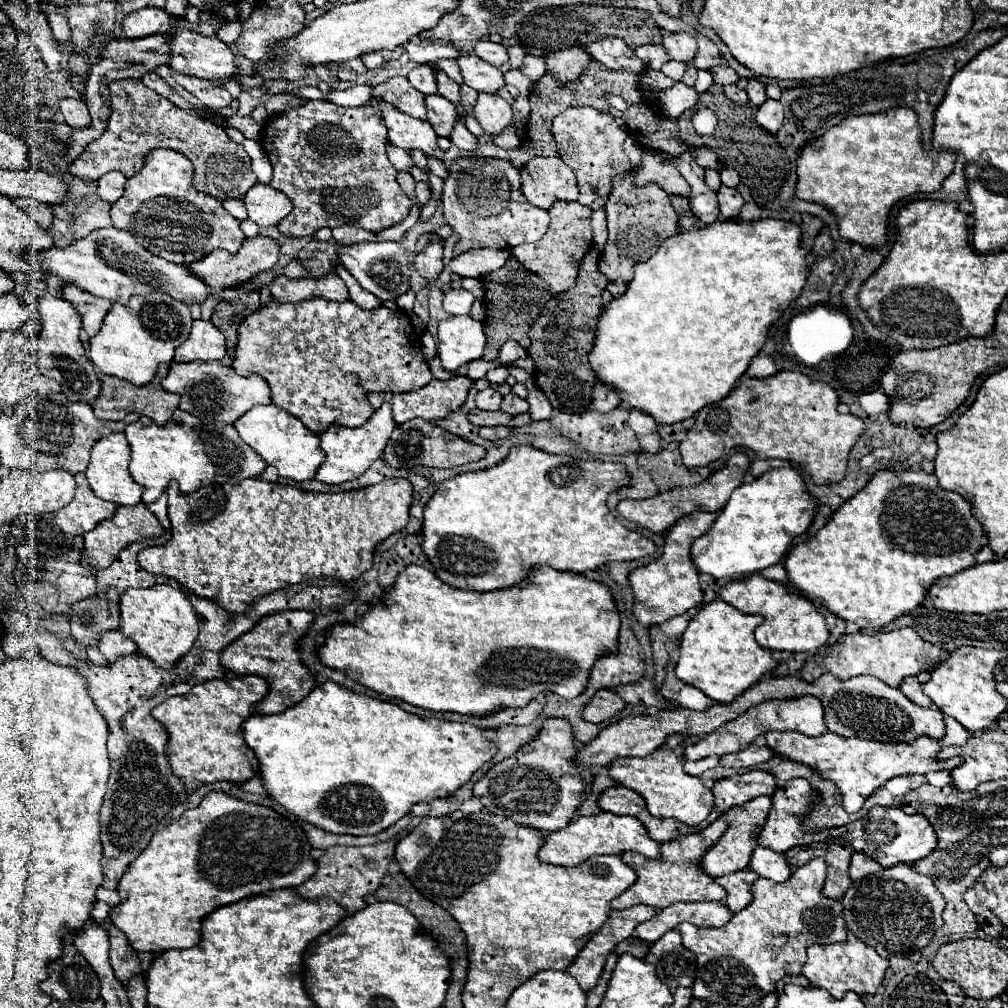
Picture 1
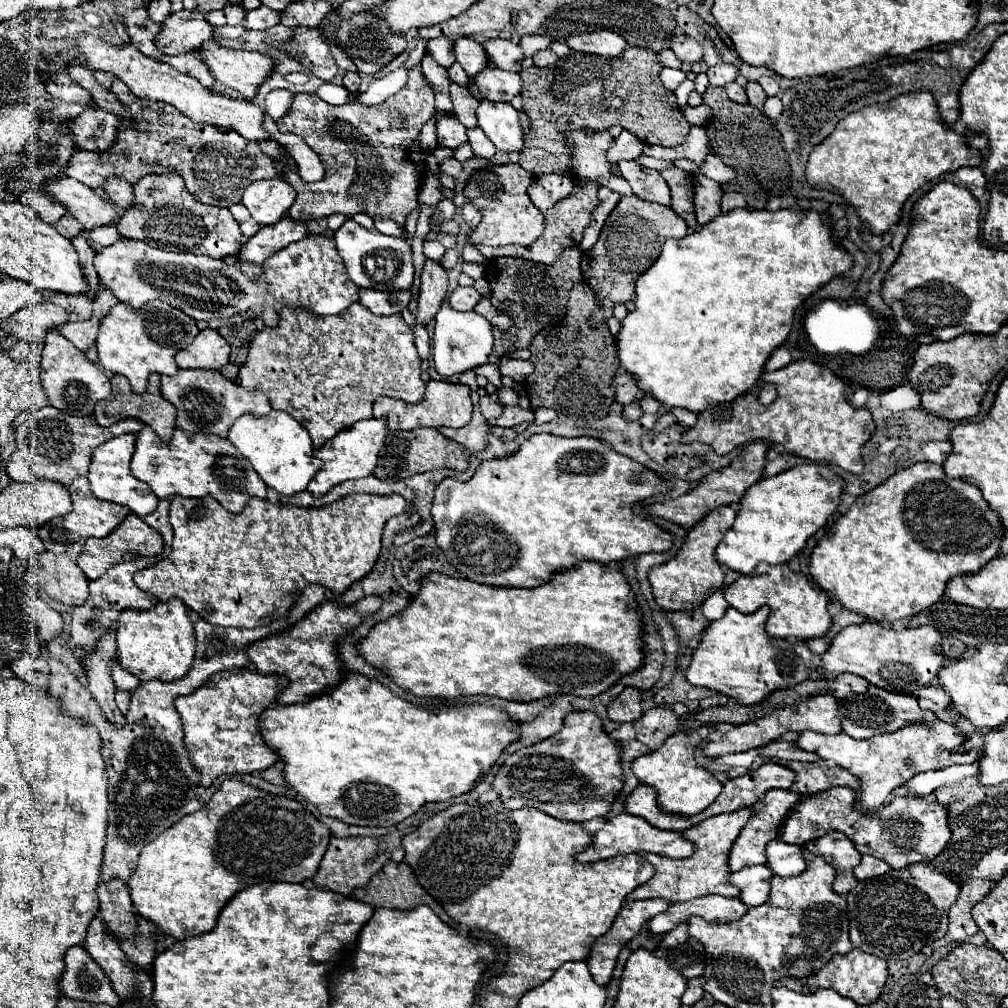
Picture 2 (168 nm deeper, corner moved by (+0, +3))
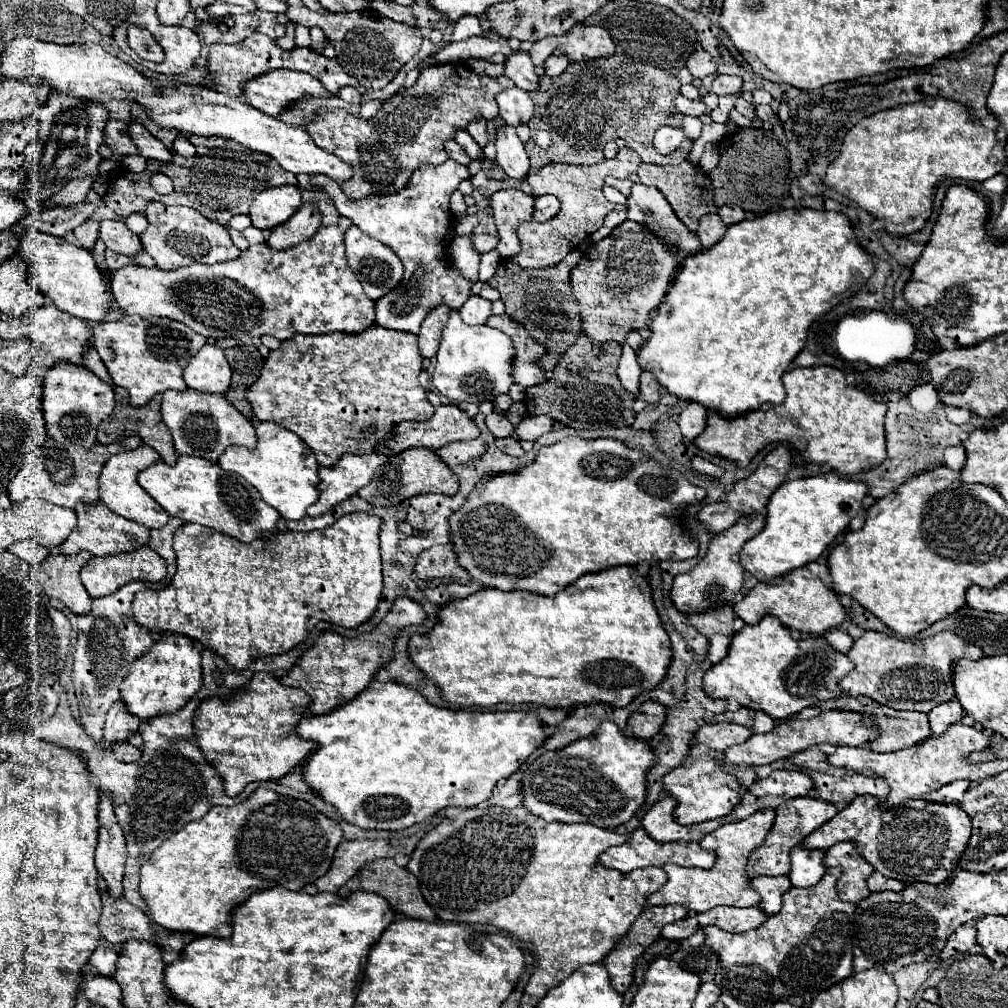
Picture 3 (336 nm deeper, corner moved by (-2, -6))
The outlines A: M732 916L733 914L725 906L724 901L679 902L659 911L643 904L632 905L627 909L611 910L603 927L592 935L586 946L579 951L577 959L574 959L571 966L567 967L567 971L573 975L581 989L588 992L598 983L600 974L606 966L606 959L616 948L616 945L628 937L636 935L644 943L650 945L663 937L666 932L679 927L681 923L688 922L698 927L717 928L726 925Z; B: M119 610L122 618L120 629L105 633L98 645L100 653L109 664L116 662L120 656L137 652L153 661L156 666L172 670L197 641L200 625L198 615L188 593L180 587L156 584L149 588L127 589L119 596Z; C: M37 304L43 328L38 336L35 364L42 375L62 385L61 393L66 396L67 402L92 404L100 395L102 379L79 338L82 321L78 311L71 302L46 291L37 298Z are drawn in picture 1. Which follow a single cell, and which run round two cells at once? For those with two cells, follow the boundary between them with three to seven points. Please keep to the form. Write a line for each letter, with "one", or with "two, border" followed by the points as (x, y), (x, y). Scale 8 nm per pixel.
A: two, border (658, 911), (648, 920), (644, 920), (634, 930), (635, 934)
B: two, border (118, 630), (135, 644), (137, 651)
C: one

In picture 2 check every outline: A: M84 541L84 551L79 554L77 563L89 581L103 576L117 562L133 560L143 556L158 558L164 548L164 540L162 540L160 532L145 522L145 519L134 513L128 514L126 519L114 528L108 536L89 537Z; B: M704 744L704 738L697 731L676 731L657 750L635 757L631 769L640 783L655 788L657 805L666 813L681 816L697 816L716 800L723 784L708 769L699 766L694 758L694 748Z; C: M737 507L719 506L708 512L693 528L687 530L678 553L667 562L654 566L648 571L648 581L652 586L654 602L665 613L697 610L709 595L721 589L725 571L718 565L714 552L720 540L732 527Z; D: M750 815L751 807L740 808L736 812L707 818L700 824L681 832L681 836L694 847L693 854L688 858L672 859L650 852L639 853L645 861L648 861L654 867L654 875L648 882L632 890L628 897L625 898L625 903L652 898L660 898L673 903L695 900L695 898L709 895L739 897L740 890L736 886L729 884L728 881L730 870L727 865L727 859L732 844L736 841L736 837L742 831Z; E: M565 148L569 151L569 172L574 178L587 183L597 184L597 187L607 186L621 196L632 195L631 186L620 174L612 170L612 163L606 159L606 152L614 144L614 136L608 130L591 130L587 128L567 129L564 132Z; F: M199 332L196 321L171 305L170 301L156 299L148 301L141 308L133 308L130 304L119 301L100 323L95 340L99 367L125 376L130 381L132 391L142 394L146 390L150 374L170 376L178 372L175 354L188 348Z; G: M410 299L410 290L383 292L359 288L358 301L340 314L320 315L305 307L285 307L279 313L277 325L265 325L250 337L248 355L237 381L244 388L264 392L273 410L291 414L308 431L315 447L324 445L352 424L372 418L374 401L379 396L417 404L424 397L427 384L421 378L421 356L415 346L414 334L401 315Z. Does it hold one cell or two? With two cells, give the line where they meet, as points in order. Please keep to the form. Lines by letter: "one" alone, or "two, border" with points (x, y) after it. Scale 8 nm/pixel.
A: one
B: one
C: one
D: one
E: one
F: one
G: two, border (357, 301), (378, 315), (400, 314)

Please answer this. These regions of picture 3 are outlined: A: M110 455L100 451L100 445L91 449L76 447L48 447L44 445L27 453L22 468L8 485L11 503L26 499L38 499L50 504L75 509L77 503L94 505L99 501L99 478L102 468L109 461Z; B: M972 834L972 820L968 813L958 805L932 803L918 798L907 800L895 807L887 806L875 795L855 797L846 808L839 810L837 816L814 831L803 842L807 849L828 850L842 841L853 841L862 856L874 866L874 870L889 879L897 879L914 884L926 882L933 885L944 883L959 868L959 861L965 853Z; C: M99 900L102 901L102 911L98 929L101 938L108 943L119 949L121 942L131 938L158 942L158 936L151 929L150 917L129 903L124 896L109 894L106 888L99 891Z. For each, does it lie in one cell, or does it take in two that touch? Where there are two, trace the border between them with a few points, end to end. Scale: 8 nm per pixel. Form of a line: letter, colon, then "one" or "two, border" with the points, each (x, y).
A: one
B: one
C: one

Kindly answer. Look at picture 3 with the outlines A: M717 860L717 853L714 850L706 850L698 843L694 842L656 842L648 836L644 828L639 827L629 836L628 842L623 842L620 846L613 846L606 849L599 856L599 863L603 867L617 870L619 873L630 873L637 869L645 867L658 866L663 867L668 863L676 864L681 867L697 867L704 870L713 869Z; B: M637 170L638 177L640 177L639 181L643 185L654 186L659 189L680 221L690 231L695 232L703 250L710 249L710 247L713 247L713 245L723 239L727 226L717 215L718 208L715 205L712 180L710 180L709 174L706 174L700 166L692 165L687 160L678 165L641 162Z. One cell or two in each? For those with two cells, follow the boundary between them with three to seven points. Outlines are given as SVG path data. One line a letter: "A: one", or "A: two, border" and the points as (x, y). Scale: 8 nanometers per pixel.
A: one
B: two, border (716, 213), (709, 212), (703, 215), (698, 221), (695, 232)

